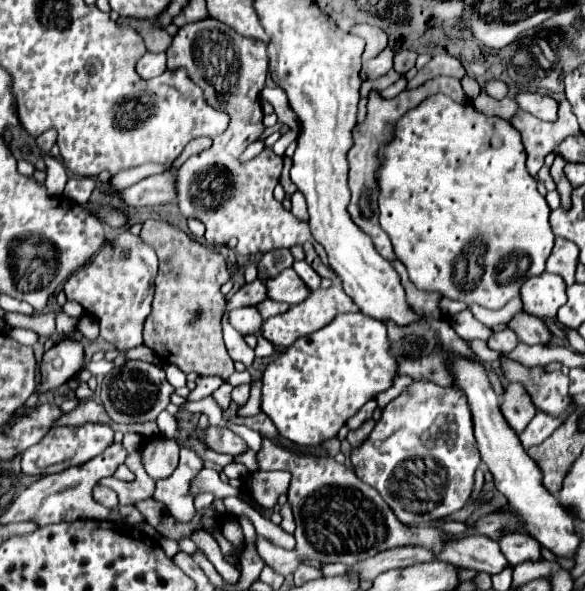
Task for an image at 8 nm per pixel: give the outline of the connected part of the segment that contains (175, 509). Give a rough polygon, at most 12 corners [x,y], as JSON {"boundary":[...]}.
{"boundary":[[179,429],[179,465],[157,481],[153,495],[177,521],[195,515],[191,483],[203,459],[185,445],[191,431]]}

